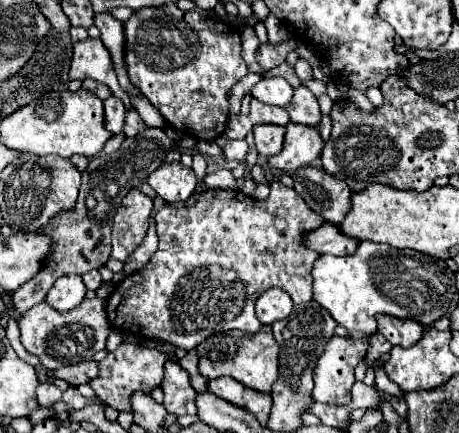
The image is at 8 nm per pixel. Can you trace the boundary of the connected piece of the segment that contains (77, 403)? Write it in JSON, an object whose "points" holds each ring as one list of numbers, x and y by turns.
{"points":[[69,386,69,388,64,391,62,400,75,410,82,409,90,404,99,404,104,406,103,401,96,395,91,398,85,398,78,391,77,387,72,386]]}

